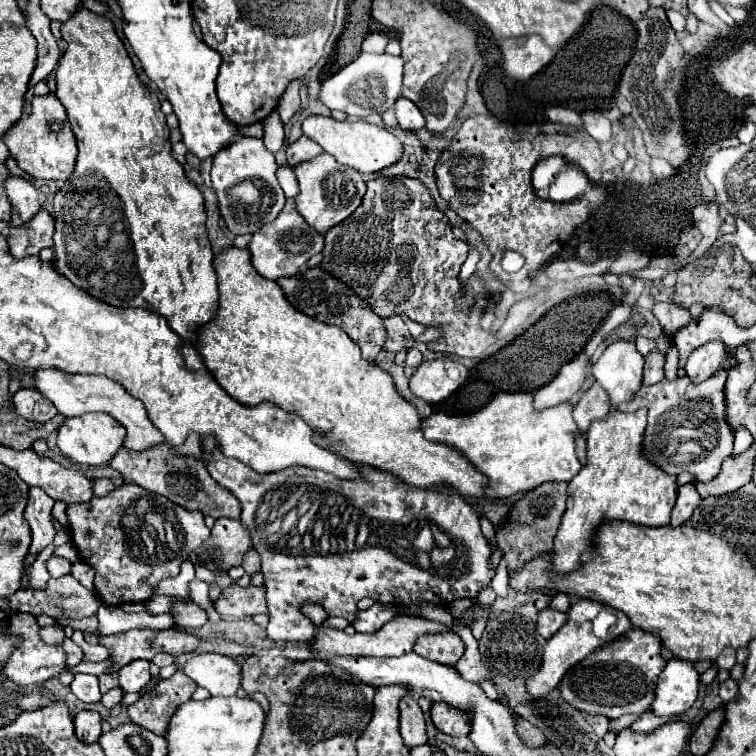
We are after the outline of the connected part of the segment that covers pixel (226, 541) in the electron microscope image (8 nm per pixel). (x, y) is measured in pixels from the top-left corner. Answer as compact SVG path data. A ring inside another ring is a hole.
M220 517L206 543L190 553L190 561L194 565L204 565L210 571L228 571L232 567L242 565L244 555L252 549L252 539L248 529L240 523L240 519Z

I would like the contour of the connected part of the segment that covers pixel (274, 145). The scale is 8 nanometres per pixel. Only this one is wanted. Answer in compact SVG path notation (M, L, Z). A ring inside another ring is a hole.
M272 111L262 123L264 123L264 137L262 137L262 141L264 141L268 151L276 153L282 147L282 143L284 143L284 129L282 129L278 113Z

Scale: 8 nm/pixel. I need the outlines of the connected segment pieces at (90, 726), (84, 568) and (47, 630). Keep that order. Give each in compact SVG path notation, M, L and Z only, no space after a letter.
M80 711L74 717L74 727L76 727L76 737L84 743L96 743L102 735L100 729L100 715L96 711Z
M84 561L72 563L72 575L74 575L82 585L86 585L88 589L94 589L94 569L92 569L90 565L86 565Z
M58 623L54 627L42 627L40 637L46 645L62 645L64 641L64 627Z

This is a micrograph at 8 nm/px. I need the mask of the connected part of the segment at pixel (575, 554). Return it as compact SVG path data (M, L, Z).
M646 409L632 413L610 411L604 419L594 419L586 433L588 463L568 483L566 513L554 539L552 569L570 573L580 567L580 555L592 549L596 527L608 519L622 519L646 527L670 525L670 511L676 503L676 477L650 463L642 451L646 429Z

